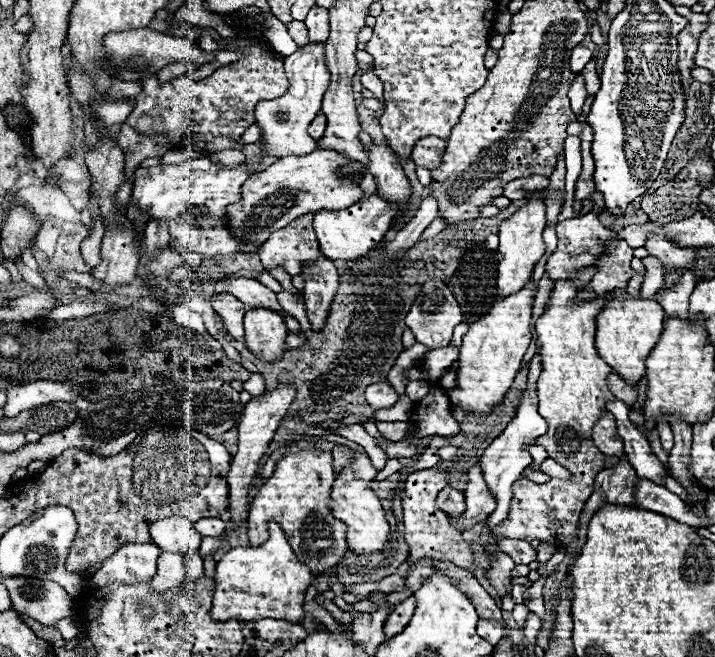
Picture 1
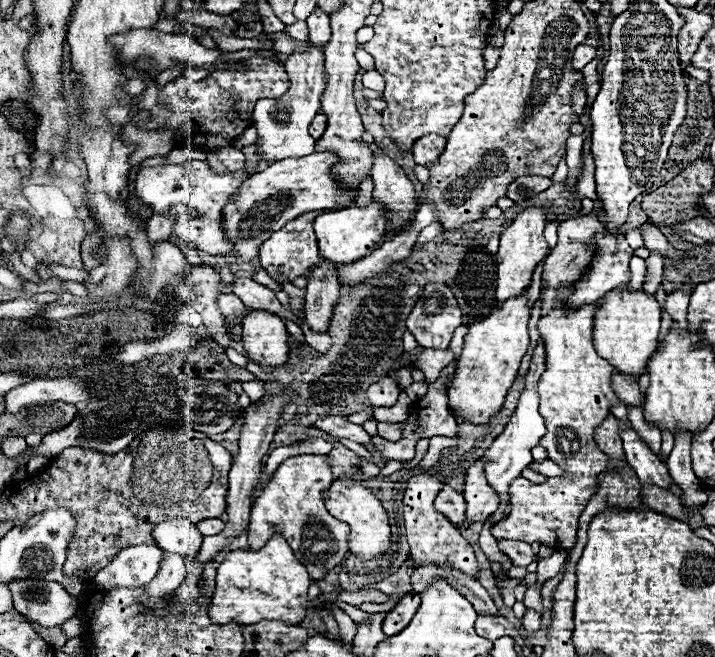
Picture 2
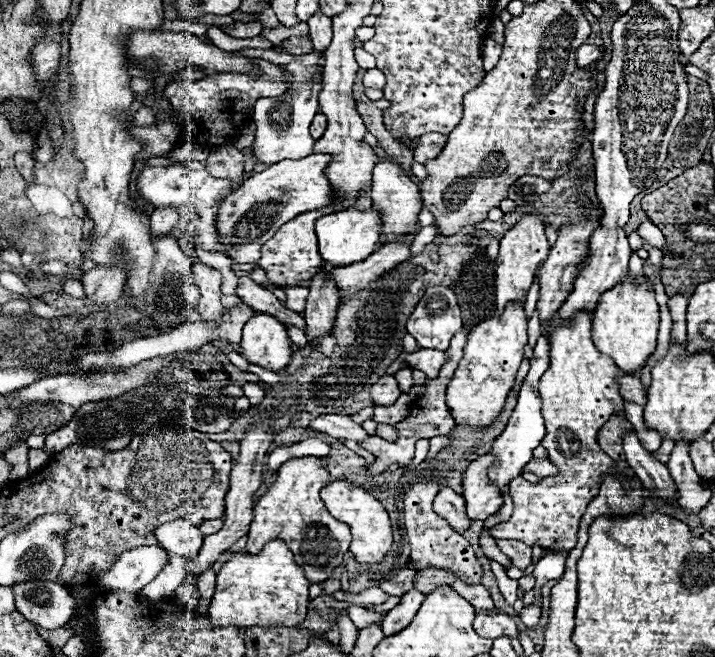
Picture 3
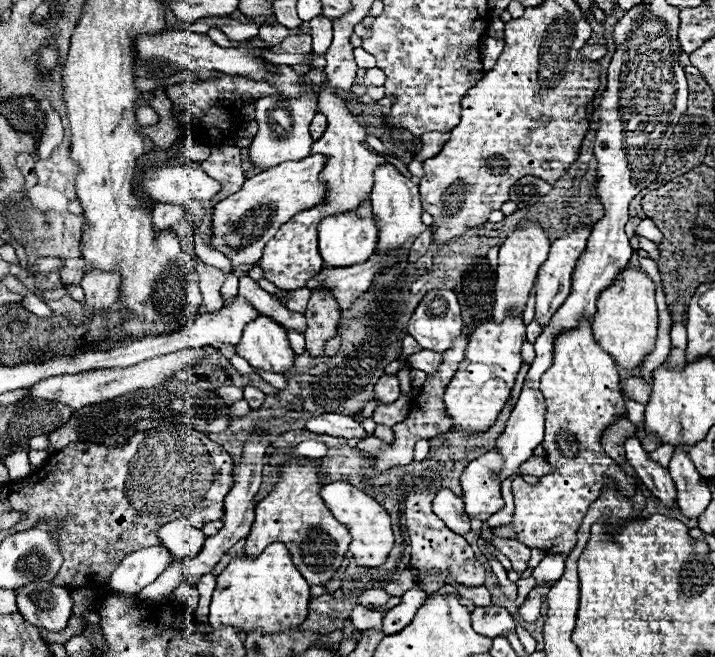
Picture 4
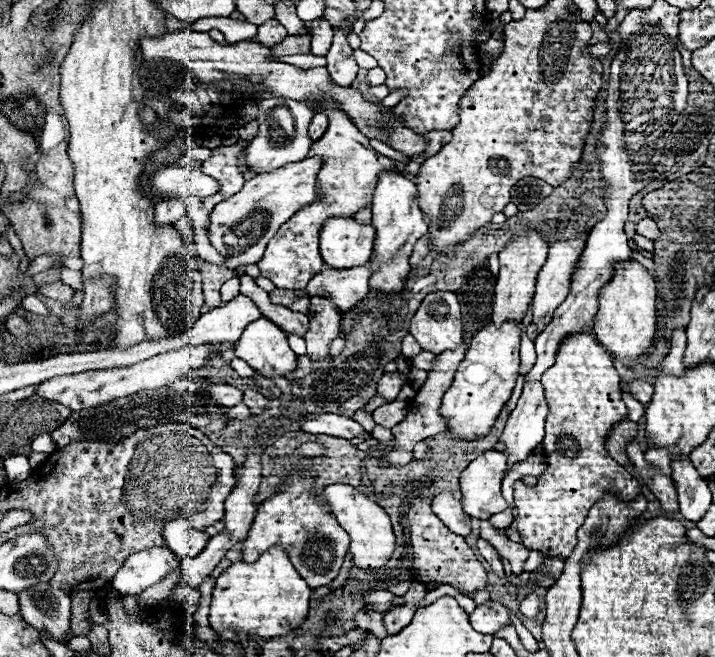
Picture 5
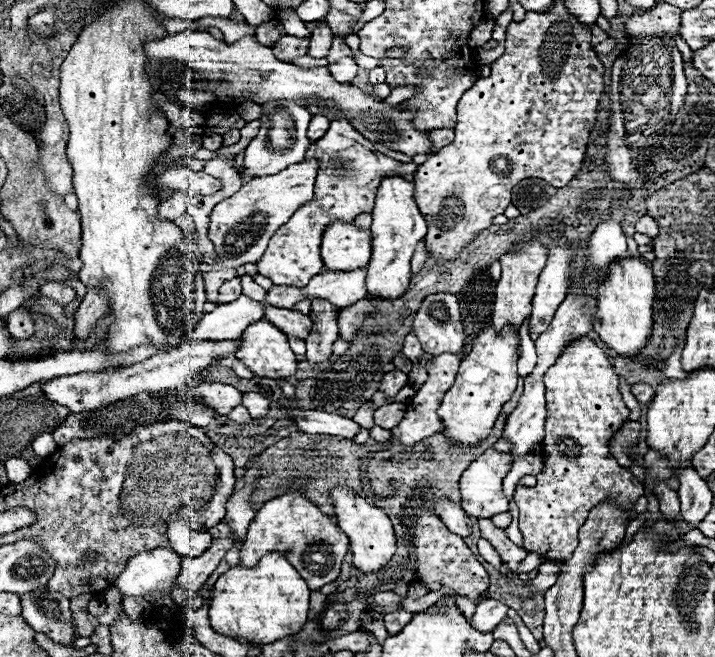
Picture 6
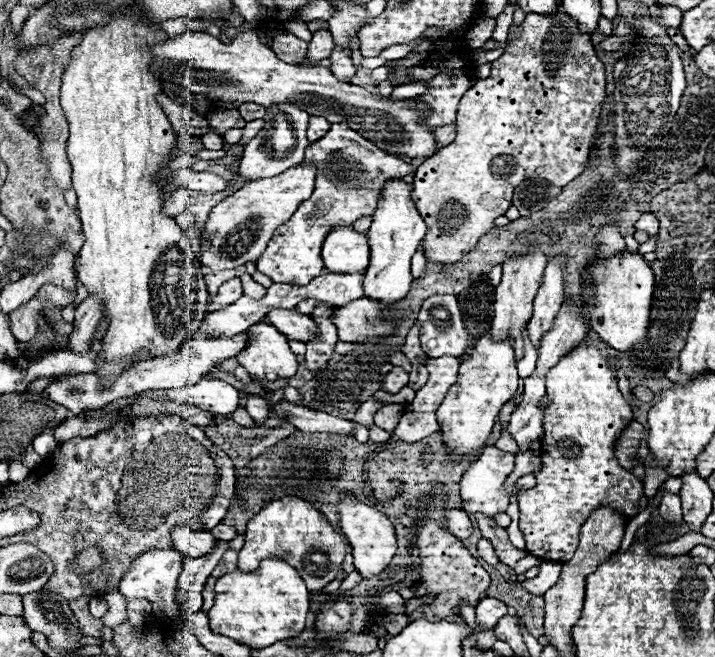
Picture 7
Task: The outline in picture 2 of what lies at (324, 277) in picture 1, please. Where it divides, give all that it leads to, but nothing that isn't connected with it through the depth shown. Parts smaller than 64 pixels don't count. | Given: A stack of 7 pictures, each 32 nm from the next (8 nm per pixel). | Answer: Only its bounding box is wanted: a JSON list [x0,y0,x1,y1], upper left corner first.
[306,260,340,334]

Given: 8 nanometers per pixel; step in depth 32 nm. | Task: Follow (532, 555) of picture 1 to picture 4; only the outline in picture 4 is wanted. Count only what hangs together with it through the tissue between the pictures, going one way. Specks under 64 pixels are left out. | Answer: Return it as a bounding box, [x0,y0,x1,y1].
[482,522,530,572]

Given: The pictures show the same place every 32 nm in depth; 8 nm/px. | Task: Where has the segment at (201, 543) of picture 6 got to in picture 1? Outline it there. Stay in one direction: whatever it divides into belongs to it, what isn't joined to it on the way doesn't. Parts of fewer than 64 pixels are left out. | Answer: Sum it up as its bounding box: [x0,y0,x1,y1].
[150,518,202,554]

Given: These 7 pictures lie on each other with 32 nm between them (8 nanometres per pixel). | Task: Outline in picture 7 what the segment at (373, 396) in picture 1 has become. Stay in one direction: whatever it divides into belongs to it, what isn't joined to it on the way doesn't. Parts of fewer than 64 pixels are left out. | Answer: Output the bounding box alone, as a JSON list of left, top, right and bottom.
[382,368,408,394]

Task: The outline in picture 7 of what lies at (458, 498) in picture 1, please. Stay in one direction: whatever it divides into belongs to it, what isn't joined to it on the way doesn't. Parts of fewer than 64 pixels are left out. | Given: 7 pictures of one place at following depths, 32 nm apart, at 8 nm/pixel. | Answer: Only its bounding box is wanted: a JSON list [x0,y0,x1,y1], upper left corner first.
[446,508,472,540]

